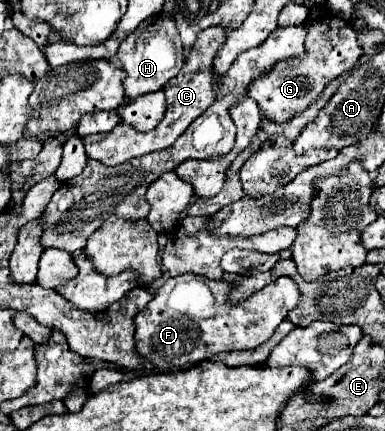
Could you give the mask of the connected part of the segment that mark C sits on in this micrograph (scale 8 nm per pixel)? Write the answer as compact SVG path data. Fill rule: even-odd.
M206 28L198 34L198 40L194 42L194 46L190 48L184 68L178 72L178 76L174 76L166 88L166 114L162 118L162 122L150 130L150 132L138 132L128 124L118 124L114 130L110 132L100 132L100 134L90 134L84 136L82 142L86 146L86 154L88 158L100 160L106 166L116 166L122 164L134 156L144 156L148 152L156 152L156 150L164 150L168 146L172 146L176 142L176 138L208 108L214 104L216 98L216 84L218 84L218 74L212 68L214 56L216 52L224 46L226 40L226 32L228 28Z

